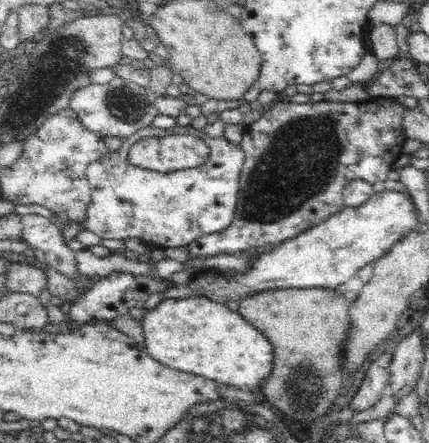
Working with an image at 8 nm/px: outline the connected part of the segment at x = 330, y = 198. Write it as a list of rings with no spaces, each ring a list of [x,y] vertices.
[[[374,98],[363,104],[314,102],[311,99],[304,104],[288,101],[267,107],[258,121],[245,128],[239,145],[244,152],[244,161],[232,224],[221,233],[206,235],[189,243],[190,258],[276,246],[340,212],[344,207],[341,203],[343,190],[350,181],[362,179],[373,185],[388,179],[390,170],[398,166],[397,159],[404,153],[402,147],[406,138],[402,123],[404,111],[406,107],[395,98]]]

